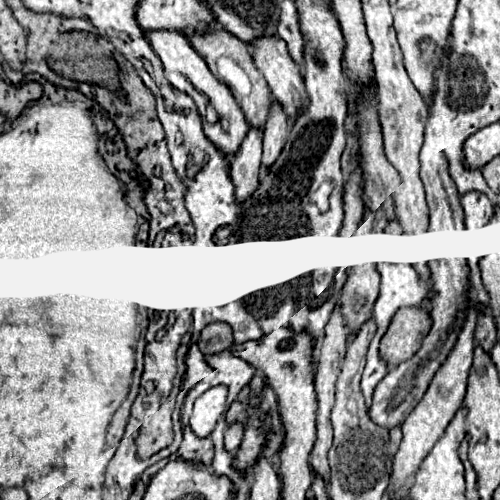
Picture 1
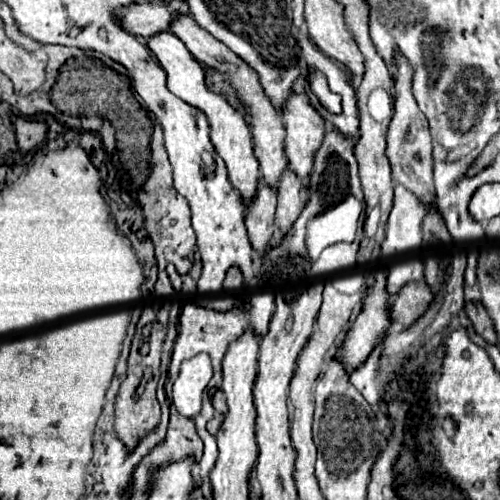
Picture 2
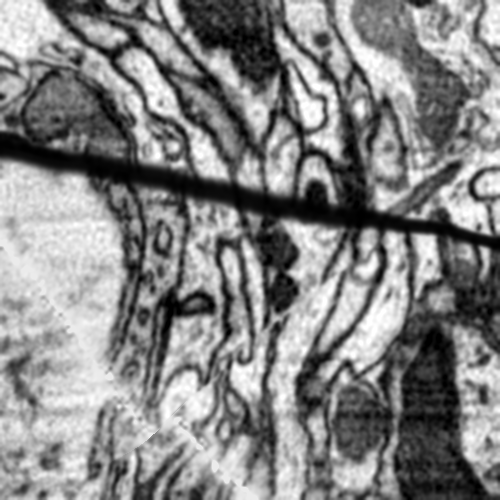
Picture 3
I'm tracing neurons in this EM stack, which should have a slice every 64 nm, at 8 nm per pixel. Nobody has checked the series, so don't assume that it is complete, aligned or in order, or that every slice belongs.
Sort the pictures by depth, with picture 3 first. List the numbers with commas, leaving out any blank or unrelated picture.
3, 2, 1

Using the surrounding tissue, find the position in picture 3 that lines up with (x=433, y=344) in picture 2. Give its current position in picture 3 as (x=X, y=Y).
(x=446, y=341)

